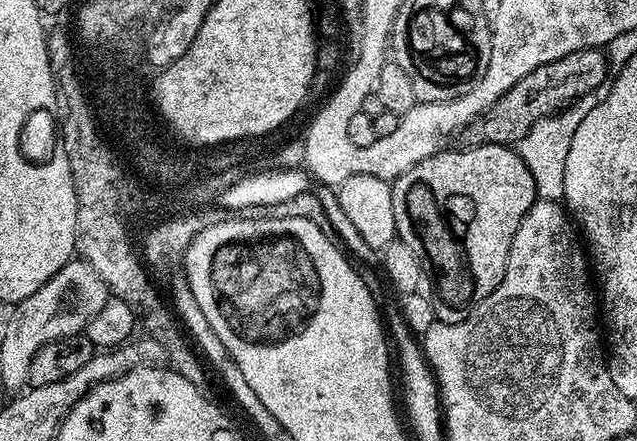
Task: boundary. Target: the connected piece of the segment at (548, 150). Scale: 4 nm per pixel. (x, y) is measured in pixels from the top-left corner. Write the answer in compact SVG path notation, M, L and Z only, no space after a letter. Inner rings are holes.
M599 84L595 90L576 99L569 108L564 108L555 115L535 122L529 133L517 144L519 156L533 177L536 198L555 202L562 200L565 183L565 157L569 155L570 142L573 141L573 136L577 133L581 121L605 99L609 91L608 84Z

